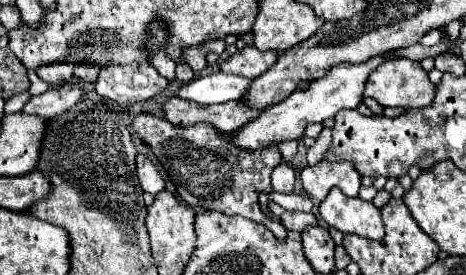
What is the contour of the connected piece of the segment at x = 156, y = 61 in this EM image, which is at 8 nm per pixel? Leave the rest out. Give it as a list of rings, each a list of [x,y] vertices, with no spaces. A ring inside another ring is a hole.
[[[154,52],[152,54],[152,58],[150,58],[150,62],[152,62],[152,66],[166,78],[166,80],[176,80],[176,74],[174,74],[174,70],[176,70],[176,64],[168,58],[168,56],[164,56],[162,52]]]

